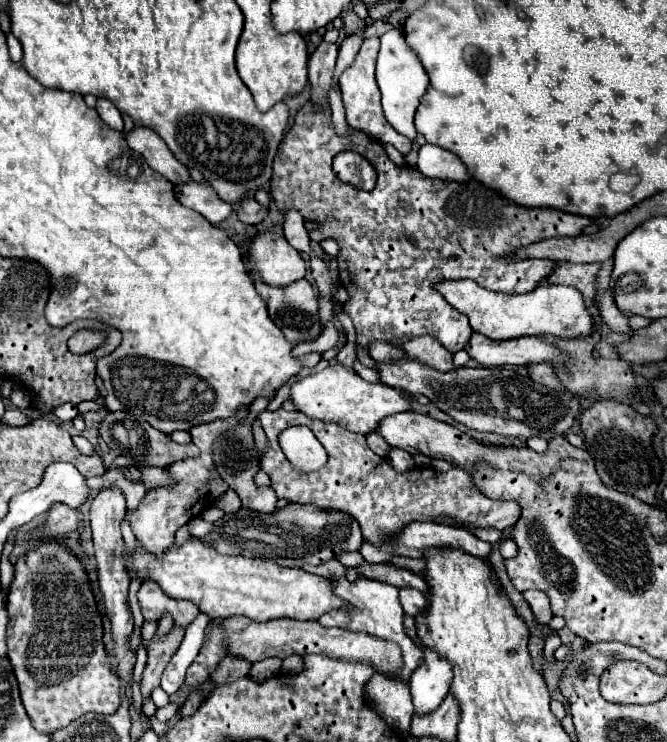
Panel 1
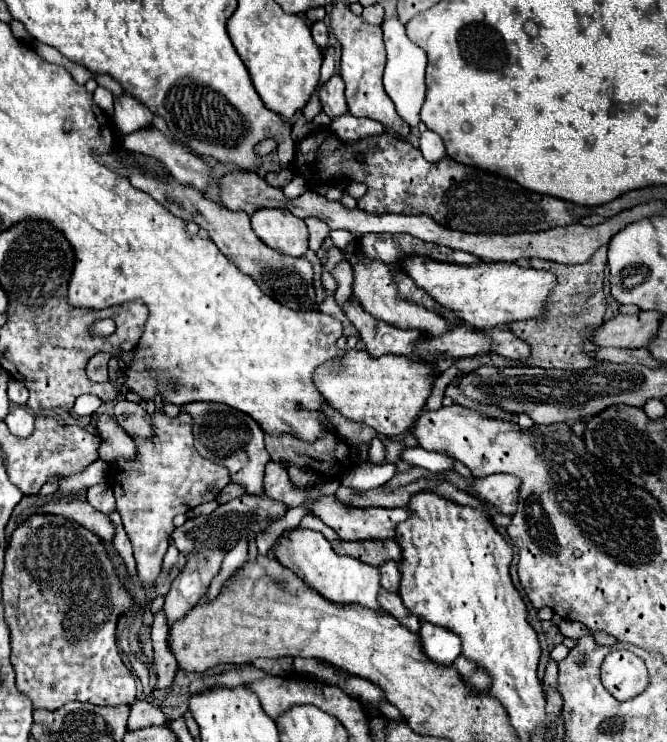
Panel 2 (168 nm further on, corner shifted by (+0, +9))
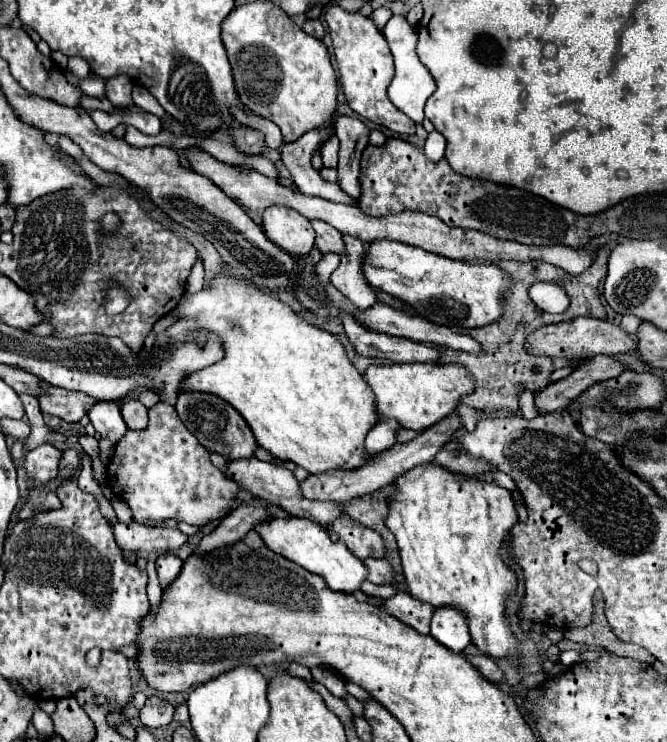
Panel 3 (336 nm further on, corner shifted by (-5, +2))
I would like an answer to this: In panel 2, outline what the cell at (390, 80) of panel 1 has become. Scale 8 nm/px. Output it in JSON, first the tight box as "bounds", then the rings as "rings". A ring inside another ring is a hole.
{"bounds":[382,17,426,127],"rings":[[[392,17],[386,19],[382,23],[382,31],[384,31],[384,43],[386,43],[386,51],[388,51],[388,61],[386,61],[386,71],[384,71],[384,89],[388,93],[388,97],[394,101],[398,115],[410,125],[416,127],[420,123],[420,109],[426,97],[426,55],[420,47],[416,47],[408,35],[404,25]]]}

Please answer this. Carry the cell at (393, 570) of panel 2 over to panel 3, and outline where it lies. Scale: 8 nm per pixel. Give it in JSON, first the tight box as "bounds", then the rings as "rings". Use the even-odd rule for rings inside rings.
{"bounds":[363,560,399,586],"rings":[[[365,560],[363,562],[369,570],[369,582],[373,584],[391,584],[391,586],[399,586],[399,576],[393,570],[393,566],[389,564],[389,560]]]}

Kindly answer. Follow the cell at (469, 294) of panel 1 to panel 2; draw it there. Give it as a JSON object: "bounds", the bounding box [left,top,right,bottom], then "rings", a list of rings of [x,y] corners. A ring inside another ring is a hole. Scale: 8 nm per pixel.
{"bounds":[400,255,556,329],"rings":[[[410,255],[402,259],[400,267],[406,275],[426,291],[442,309],[454,311],[460,321],[474,329],[492,329],[512,321],[534,319],[544,313],[546,297],[556,285],[556,277],[548,271],[532,267],[520,267],[516,263],[478,263],[478,265],[456,265],[440,263],[430,257]]]}

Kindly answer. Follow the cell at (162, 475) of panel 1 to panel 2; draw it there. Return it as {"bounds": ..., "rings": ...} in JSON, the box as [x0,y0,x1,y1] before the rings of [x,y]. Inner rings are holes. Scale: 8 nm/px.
{"bounds":[96,413,136,461],"rings":[[[100,413],[96,417],[96,429],[98,429],[98,435],[102,439],[100,449],[98,449],[98,455],[104,461],[112,461],[116,457],[132,459],[136,455],[132,437],[114,421],[112,415]]]}

